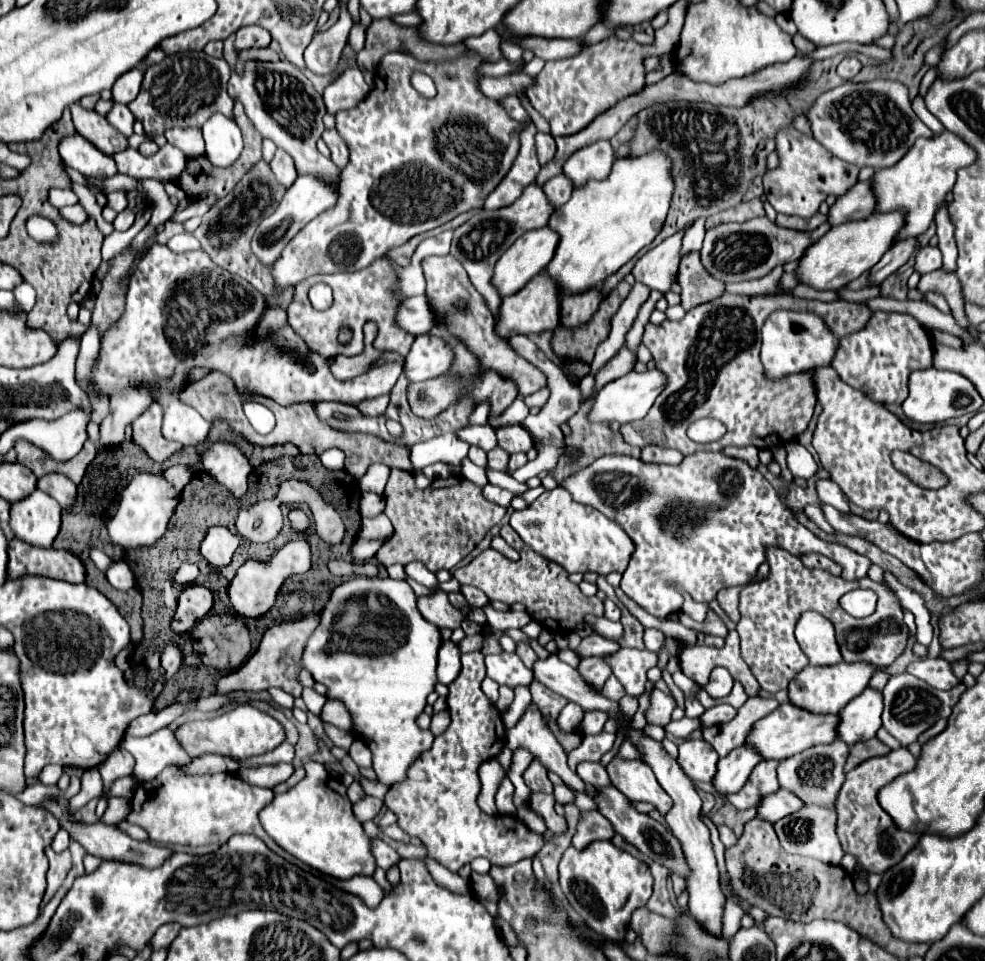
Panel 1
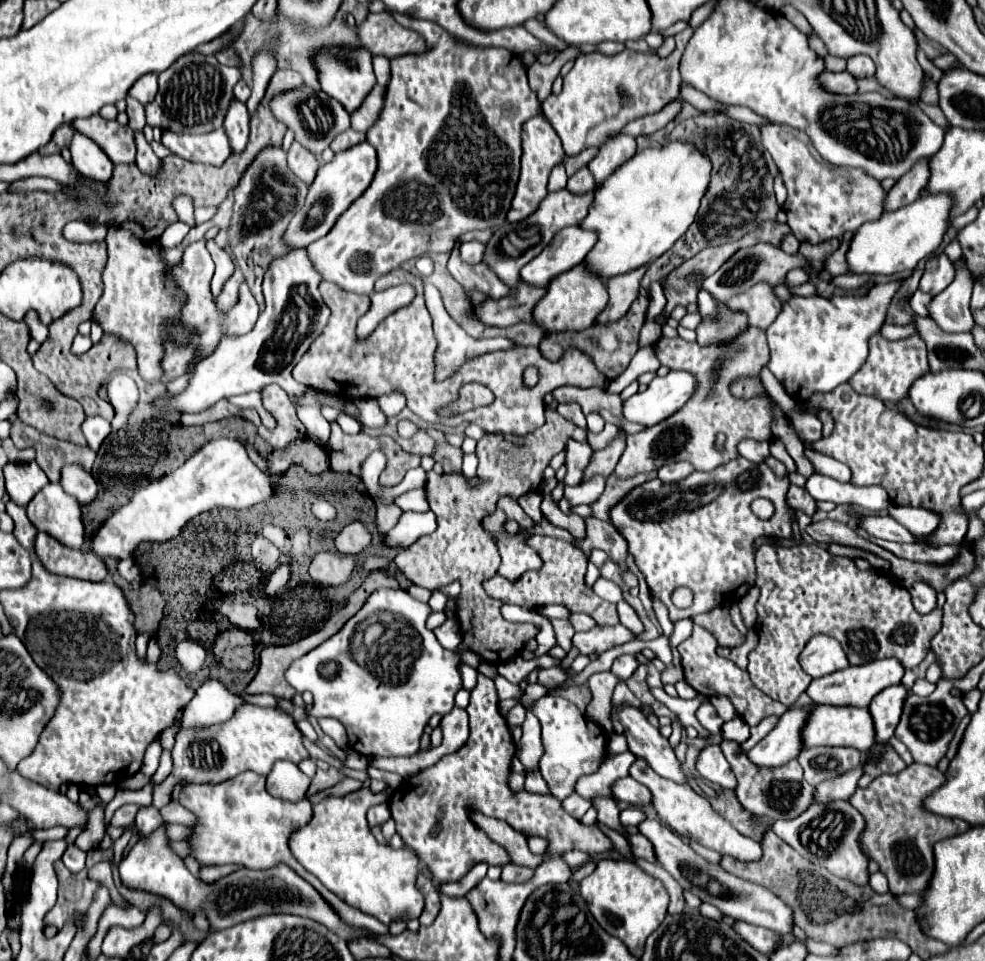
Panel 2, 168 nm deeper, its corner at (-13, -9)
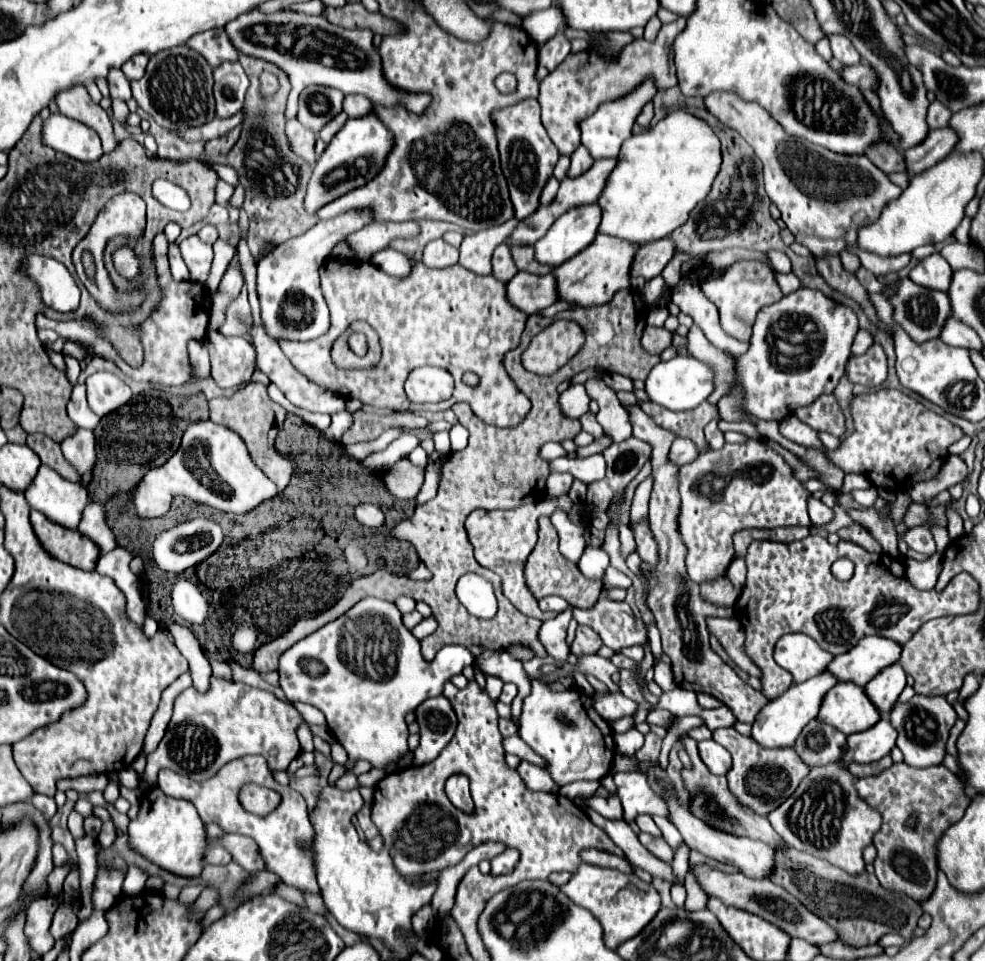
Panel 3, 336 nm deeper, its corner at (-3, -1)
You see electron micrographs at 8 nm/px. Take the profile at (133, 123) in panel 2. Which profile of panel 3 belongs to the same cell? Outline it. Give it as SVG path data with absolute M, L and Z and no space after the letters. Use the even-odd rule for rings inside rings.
M109 69L107 81L109 81L109 91L111 91L113 99L123 99L123 101L131 99L129 79L123 75L121 69Z

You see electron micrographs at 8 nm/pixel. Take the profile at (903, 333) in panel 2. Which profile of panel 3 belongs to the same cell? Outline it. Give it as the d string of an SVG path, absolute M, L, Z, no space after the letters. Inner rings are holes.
M859 331L857 337L855 337L855 341L853 341L851 353L853 353L853 355L861 355L861 353L865 353L865 351L871 347L871 343L873 343L871 333L869 333L869 331Z

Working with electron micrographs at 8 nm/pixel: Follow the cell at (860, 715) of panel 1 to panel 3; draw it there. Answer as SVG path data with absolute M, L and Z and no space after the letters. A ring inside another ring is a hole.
M895 663L883 669L877 677L873 677L865 685L865 691L881 713L889 713L899 693L905 689L905 685L907 685L907 673L899 663Z

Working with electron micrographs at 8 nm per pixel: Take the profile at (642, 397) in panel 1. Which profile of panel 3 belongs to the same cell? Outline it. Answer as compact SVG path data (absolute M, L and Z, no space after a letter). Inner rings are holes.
M677 355L669 361L661 361L657 363L647 381L645 381L645 391L649 393L651 401L657 405L663 405L671 411L687 411L697 407L699 403L703 403L711 393L713 393L713 377L715 371L711 365L691 357L691 355Z

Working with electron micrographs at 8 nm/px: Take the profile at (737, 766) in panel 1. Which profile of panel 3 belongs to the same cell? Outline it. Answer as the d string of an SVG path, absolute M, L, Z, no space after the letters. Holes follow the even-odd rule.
M823 671L821 675L815 675L813 679L807 679L803 683L795 683L791 685L781 697L769 701L757 715L755 723L753 723L753 739L763 745L763 747L791 747L795 743L795 739L799 737L801 729L817 717L821 701L825 697L825 693L829 689L833 689L837 685L837 677L833 677L833 673Z

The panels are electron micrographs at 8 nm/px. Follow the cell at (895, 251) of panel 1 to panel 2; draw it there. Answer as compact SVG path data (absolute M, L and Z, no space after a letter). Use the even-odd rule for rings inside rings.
M901 281L877 283L865 295L851 297L791 297L771 327L767 339L771 349L769 371L785 387L787 395L805 401L815 391L831 391L847 383L867 359L867 339L879 333L887 307L899 291Z

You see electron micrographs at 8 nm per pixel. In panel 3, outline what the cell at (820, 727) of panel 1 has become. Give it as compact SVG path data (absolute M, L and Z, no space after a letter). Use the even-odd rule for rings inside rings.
M841 681L825 695L817 717L831 723L841 733L851 735L873 727L881 719L881 713L869 701L863 687L851 681Z

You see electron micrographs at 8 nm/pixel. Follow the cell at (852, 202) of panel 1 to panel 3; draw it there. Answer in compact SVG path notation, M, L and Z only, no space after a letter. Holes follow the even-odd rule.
M945 127L945 129L931 131L921 145L905 151L909 177L939 163L943 157L947 157L953 151L953 145L957 145L957 133L953 133L953 129Z

